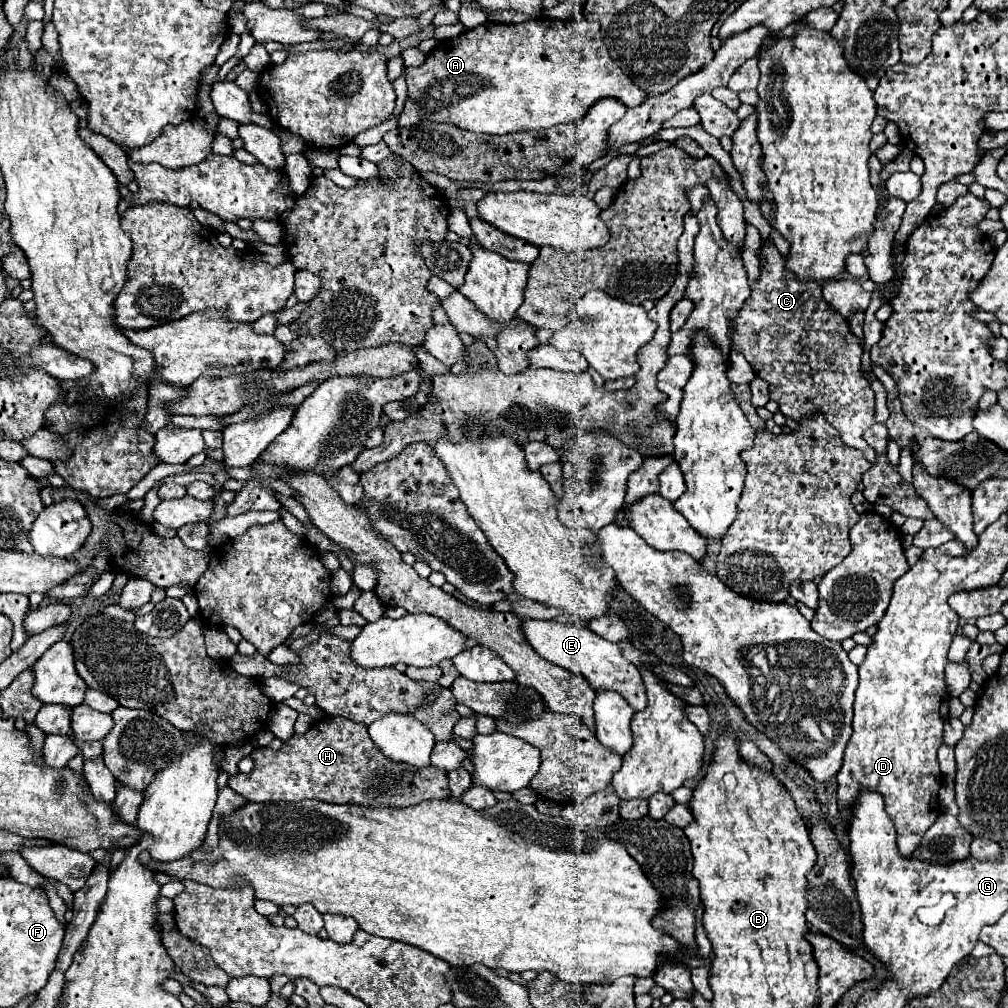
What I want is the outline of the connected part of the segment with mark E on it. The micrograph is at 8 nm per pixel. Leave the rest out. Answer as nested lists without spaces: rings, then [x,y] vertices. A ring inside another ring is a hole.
[[[521,619],[521,631],[527,643],[547,661],[567,667],[569,671],[579,671],[587,677],[591,687],[609,687],[623,695],[633,711],[643,711],[647,707],[645,685],[641,679],[639,669],[629,663],[621,655],[621,647],[617,643],[605,641],[595,635],[589,627],[583,625],[563,625],[557,621],[537,621],[537,619]]]

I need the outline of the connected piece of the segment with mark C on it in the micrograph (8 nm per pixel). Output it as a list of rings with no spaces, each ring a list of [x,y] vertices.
[[[771,239],[765,241],[765,243],[761,245],[761,249],[759,249],[759,269],[761,269],[761,275],[759,275],[757,283],[751,285],[751,289],[753,289],[753,291],[751,291],[751,297],[745,301],[745,305],[739,309],[739,313],[731,319],[731,349],[733,349],[733,351],[739,351],[739,353],[749,361],[749,365],[753,367],[755,375],[769,383],[769,397],[771,397],[771,401],[777,401],[777,403],[779,403],[781,413],[783,413],[787,419],[791,419],[791,421],[795,421],[795,423],[801,423],[801,421],[811,419],[815,413],[821,413],[821,415],[825,417],[825,421],[827,421],[829,425],[833,425],[833,427],[841,433],[841,439],[843,439],[849,447],[855,447],[855,449],[863,451],[865,457],[867,457],[869,461],[873,461],[873,459],[875,459],[875,451],[867,445],[867,441],[863,439],[863,433],[873,425],[875,393],[871,391],[867,379],[863,379],[863,375],[861,375],[861,355],[863,355],[863,347],[861,347],[859,339],[851,333],[847,319],[843,319],[843,317],[823,299],[823,295],[821,295],[821,285],[819,285],[819,283],[801,283],[801,281],[797,279],[797,275],[785,267],[785,259],[783,259],[783,255],[777,251],[777,247],[773,245]]]

